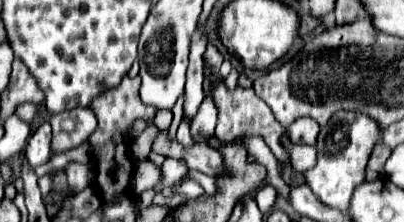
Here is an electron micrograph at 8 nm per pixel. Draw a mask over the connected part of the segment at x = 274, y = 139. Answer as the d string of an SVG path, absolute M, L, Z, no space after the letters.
M205 77L203 91L205 91L205 97L213 99L213 103L215 103L217 111L219 111L219 119L217 119L217 127L215 127L215 137L221 143L229 143L229 139L235 139L239 135L261 135L278 162L289 162L287 152L281 144L281 138L283 133L286 133L286 129L283 129L275 121L269 105L263 99L259 99L253 89L245 89L245 87L237 85L231 91L231 89L227 89L227 85L225 85L225 81L221 77Z

